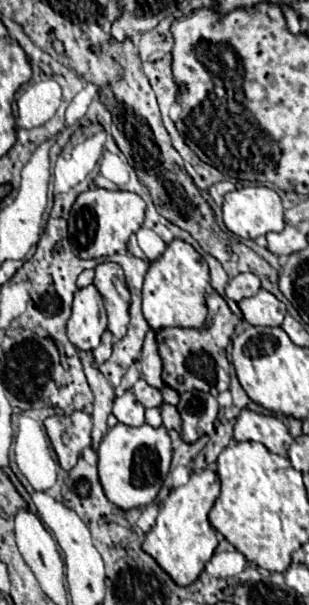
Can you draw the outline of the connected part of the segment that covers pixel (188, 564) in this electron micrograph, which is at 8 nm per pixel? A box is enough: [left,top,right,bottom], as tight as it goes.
[142,469,220,585]

